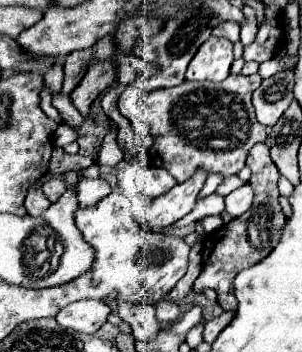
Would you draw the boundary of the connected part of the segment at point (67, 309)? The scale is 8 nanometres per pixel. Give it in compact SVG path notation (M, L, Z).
M78 300L64 306L56 314L56 322L64 330L74 330L80 334L94 334L110 314L110 308L98 300Z

